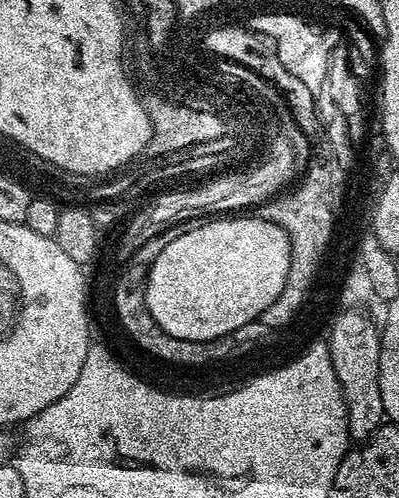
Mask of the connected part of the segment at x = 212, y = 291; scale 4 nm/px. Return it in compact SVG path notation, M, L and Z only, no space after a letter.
M232 214L227 218L208 218L205 219L202 226L198 227L198 230L187 231L186 234L179 235L174 242L171 242L158 254L156 261L148 271L148 281L145 286L146 306L149 308L149 313L153 316L154 322L160 324L162 330L174 335L175 338L177 336L182 338L183 336L214 336L223 325L233 324L242 317L260 312L261 306L267 303L268 299L278 291L278 282L282 282L283 277L288 273L291 261L288 234L282 230L282 226L278 226L274 222L263 221L262 218L253 214Z

